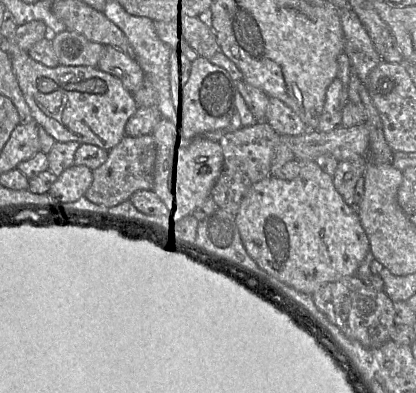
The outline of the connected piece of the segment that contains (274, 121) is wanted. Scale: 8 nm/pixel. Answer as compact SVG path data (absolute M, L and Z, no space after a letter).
M275 97L269 98L265 120L280 135L298 135L308 129L288 105Z

